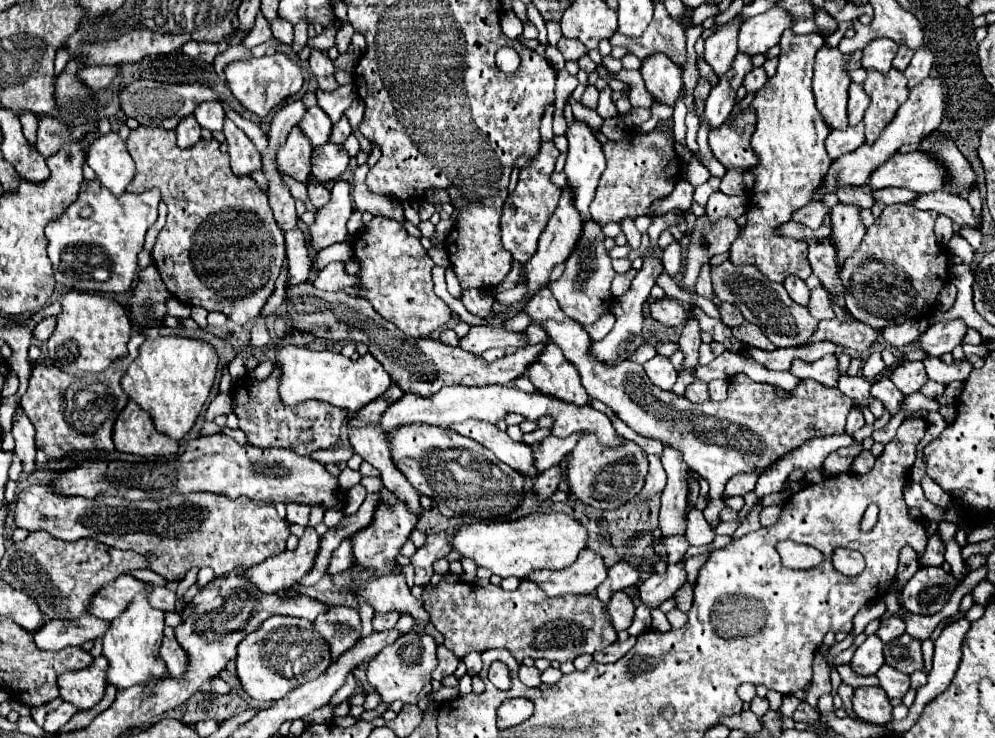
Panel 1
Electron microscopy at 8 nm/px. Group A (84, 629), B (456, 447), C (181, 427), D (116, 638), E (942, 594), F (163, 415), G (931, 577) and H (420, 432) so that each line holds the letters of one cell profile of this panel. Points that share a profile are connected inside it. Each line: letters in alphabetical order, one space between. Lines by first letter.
A
B H
C F
D
E G

